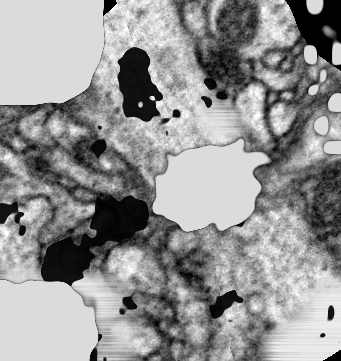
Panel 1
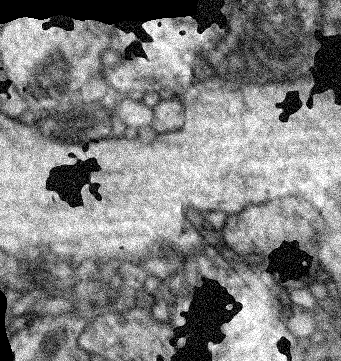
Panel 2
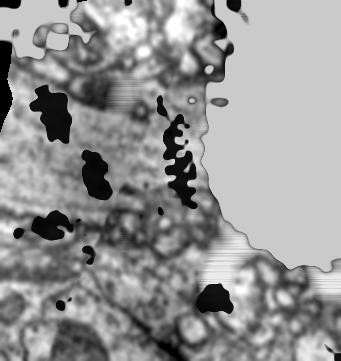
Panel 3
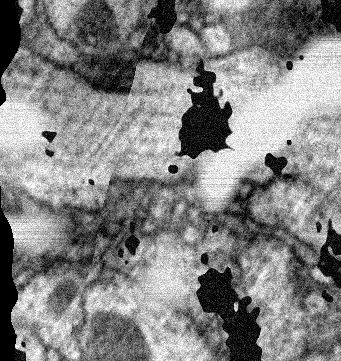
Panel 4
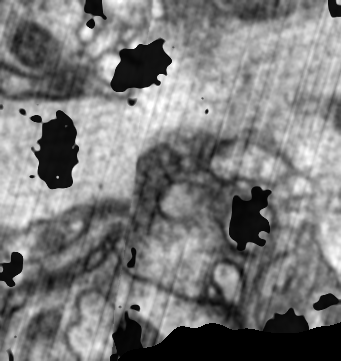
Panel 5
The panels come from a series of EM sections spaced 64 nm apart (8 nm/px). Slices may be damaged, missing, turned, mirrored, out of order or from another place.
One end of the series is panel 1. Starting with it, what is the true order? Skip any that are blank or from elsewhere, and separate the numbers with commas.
1, 5, 3, 4, 2

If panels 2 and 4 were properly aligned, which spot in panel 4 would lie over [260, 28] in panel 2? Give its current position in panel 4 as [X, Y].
[302, 3]

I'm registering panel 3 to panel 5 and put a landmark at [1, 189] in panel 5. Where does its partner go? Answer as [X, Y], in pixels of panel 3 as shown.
[10, 171]

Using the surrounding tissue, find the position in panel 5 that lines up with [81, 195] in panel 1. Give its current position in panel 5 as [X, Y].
[95, 260]

